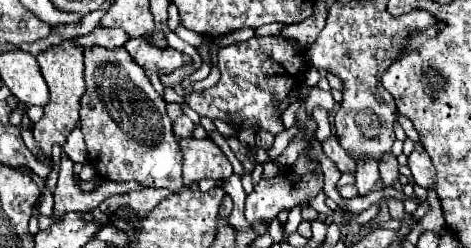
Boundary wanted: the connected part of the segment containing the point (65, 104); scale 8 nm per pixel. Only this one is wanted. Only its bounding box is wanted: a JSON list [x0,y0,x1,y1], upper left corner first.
[34,40,84,154]

